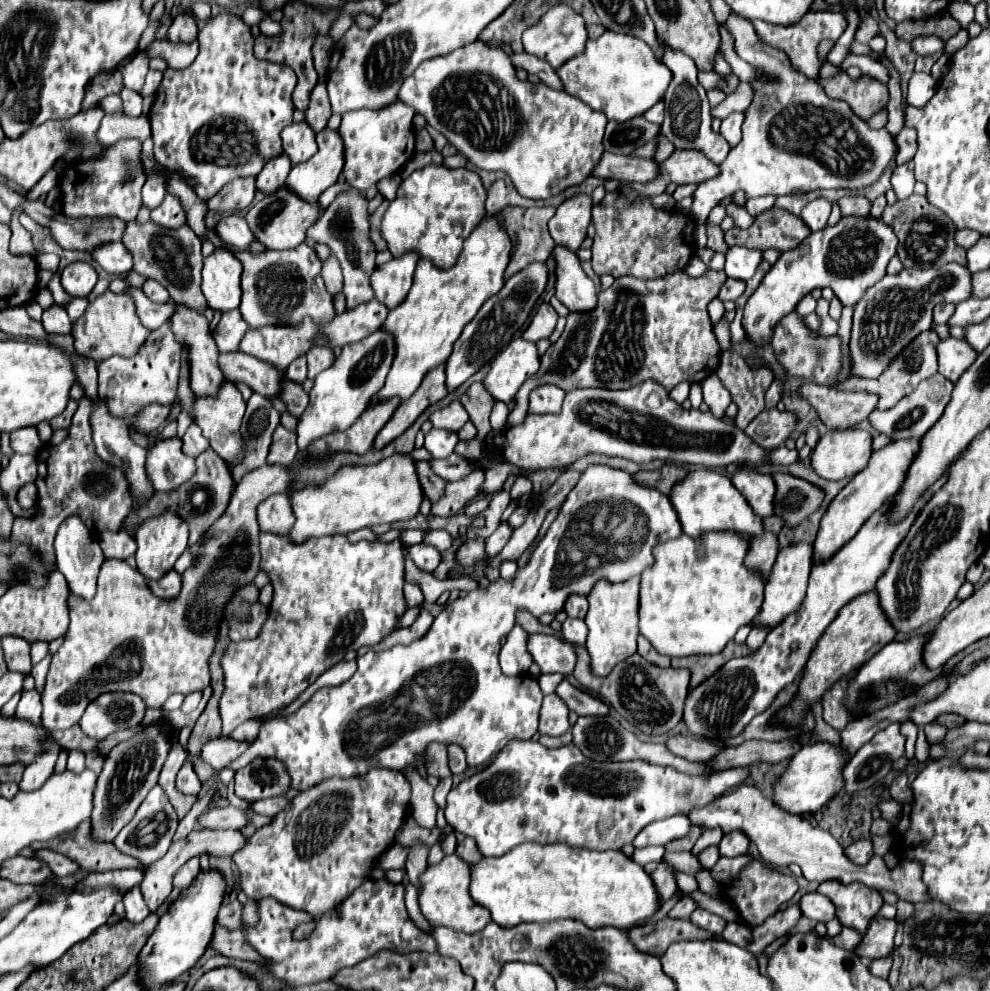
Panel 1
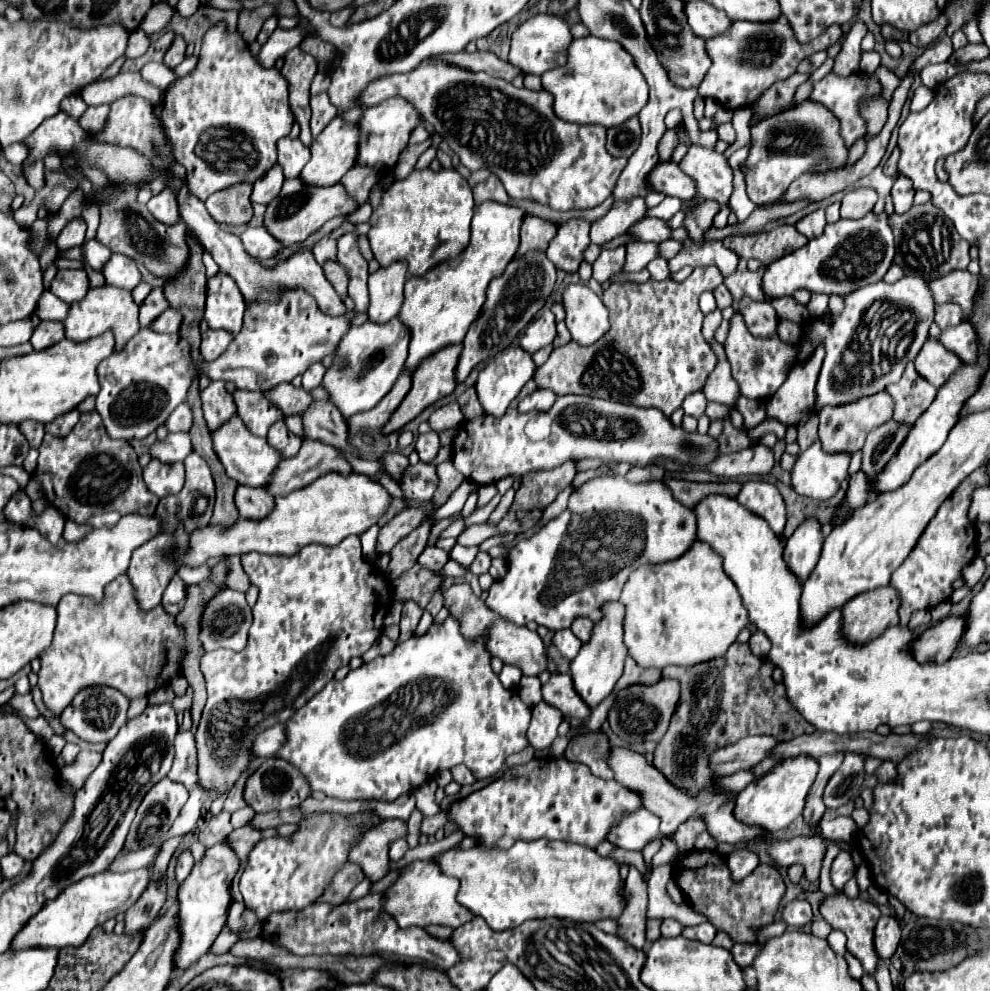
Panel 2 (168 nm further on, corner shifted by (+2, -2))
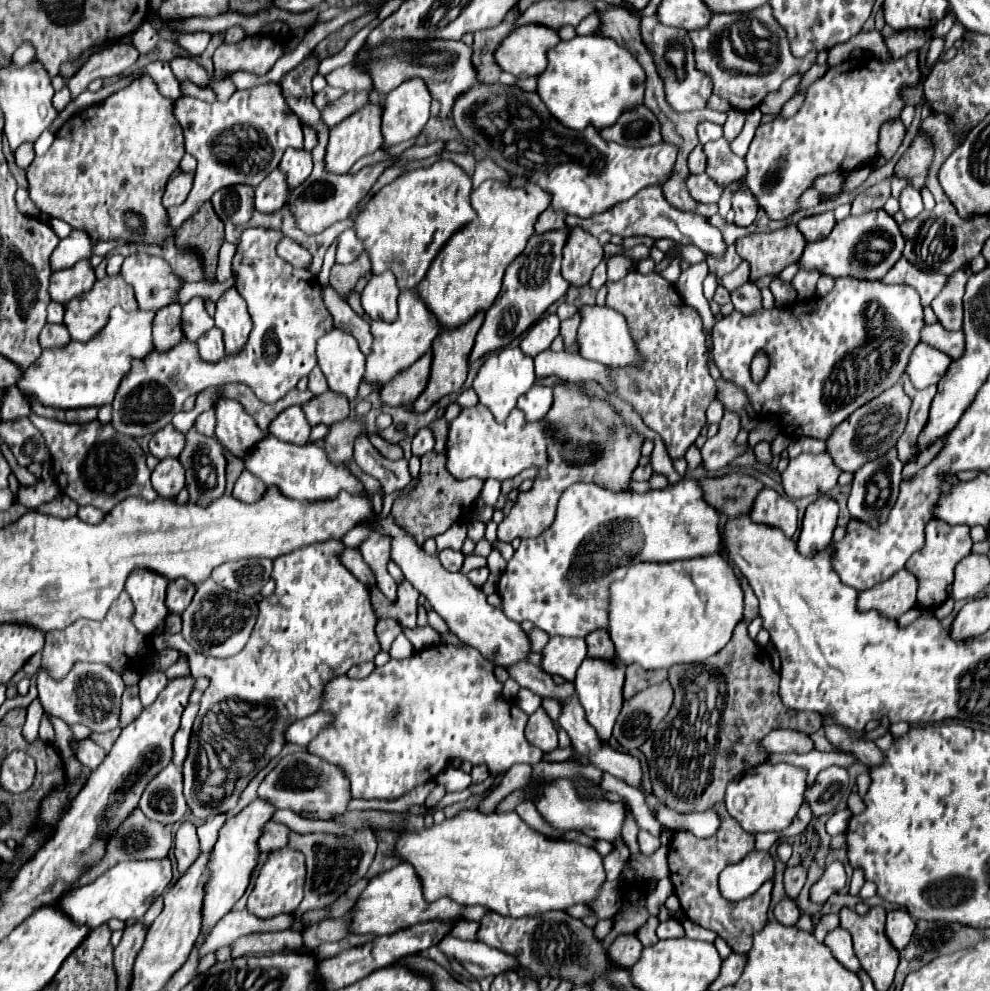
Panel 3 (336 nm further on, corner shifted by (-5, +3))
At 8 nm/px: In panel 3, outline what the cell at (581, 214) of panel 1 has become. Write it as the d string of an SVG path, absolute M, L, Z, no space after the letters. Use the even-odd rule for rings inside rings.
M572 228L564 244L562 256L562 276L574 284L584 286L590 282L594 266L602 262L602 246L596 236L582 232L582 228Z

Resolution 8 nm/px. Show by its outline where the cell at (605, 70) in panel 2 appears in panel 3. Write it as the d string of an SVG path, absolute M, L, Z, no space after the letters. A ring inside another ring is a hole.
M592 34L592 36L576 36L568 42L558 42L554 48L548 52L548 68L544 74L538 76L538 94L544 100L544 104L550 108L550 114L556 116L566 128L572 130L584 130L590 124L594 124L598 130L608 128L622 116L622 112L636 108L644 100L644 82L646 74L642 72L642 66L626 48L618 46L612 38L602 36L602 34Z

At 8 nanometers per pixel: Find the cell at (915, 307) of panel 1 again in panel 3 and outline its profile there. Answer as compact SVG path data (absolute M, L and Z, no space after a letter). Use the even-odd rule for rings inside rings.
M838 278L828 296L796 302L786 310L764 310L756 316L744 316L736 310L724 316L716 322L712 332L712 358L722 372L722 378L732 380L746 390L758 416L778 414L782 418L782 430L788 436L826 440L828 434L856 408L864 406L900 380L900 374L910 360L910 352L920 344L920 332L924 326L924 308L914 288L882 284L880 280ZM760 348L770 356L770 370L762 384L752 384L750 362Z

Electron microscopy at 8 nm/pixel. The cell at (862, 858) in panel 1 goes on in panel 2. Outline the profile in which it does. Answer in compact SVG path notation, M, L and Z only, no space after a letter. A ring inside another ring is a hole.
M839 853L831 865L831 881L833 887L837 890L842 890L845 883L855 875L855 865L851 861L849 853Z

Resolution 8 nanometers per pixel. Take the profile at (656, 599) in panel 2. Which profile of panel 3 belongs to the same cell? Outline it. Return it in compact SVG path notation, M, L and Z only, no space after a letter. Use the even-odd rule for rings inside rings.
M720 552L664 564L638 562L628 568L624 580L610 586L608 632L622 662L636 662L646 670L668 670L674 664L706 660L720 652L730 642L742 612L740 580Z

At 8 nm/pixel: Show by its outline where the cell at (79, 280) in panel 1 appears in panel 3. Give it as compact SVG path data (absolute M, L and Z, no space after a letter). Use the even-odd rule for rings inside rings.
M80 260L72 268L54 272L50 276L50 296L56 302L68 302L74 296L88 292L96 282L94 268L88 260Z

